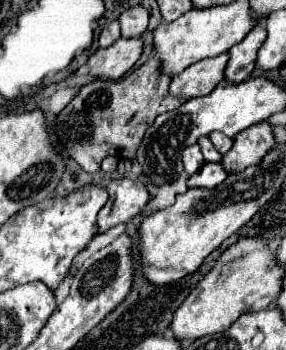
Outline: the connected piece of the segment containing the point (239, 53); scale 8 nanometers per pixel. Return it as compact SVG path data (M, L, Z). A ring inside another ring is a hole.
M264 22L254 26L248 36L230 48L230 60L228 60L228 66L226 66L226 80L228 82L244 82L254 66L256 66L256 50L260 48L260 42L264 42L264 38L268 36L268 32L264 30Z

